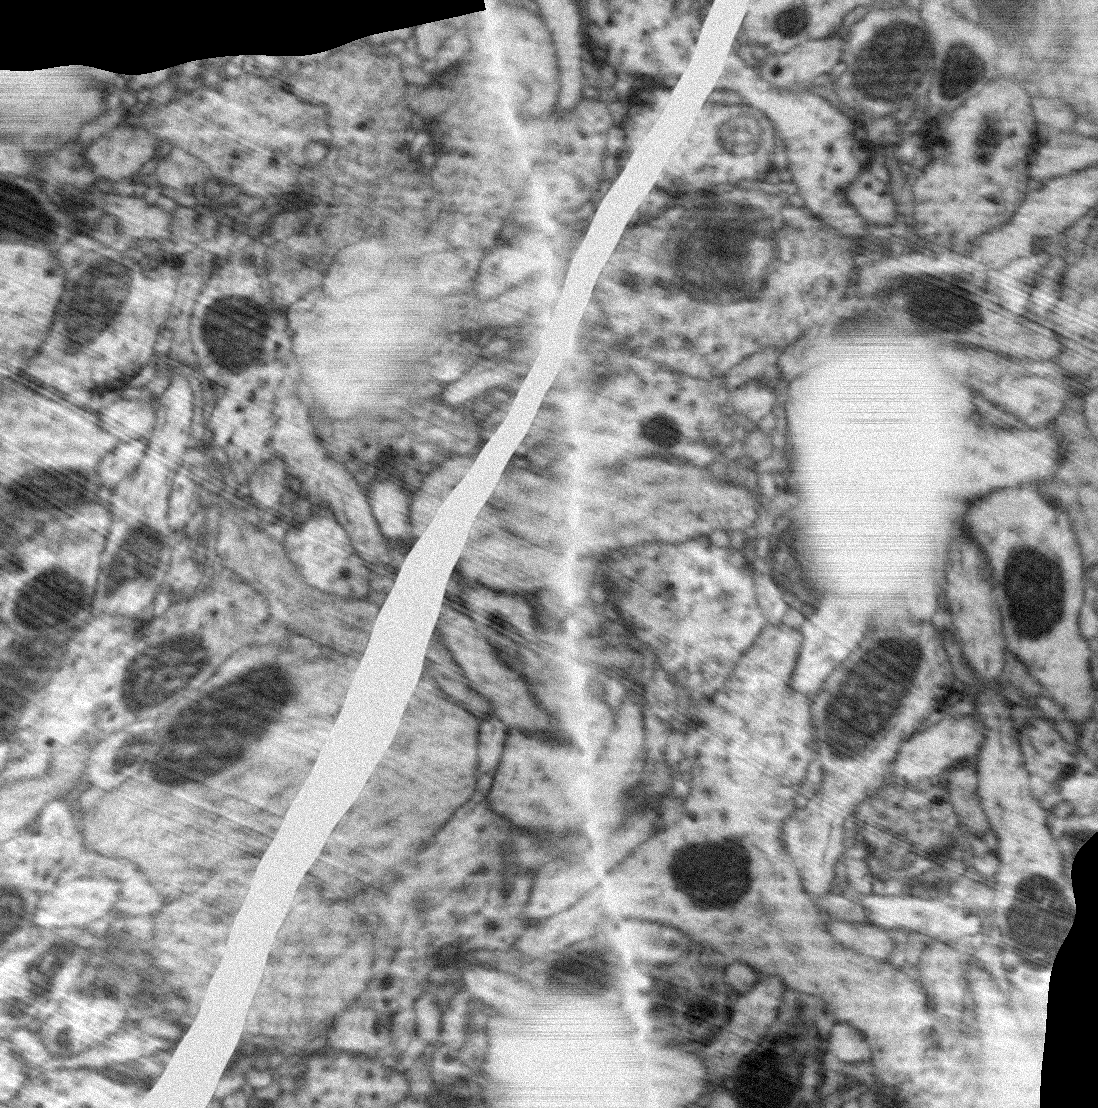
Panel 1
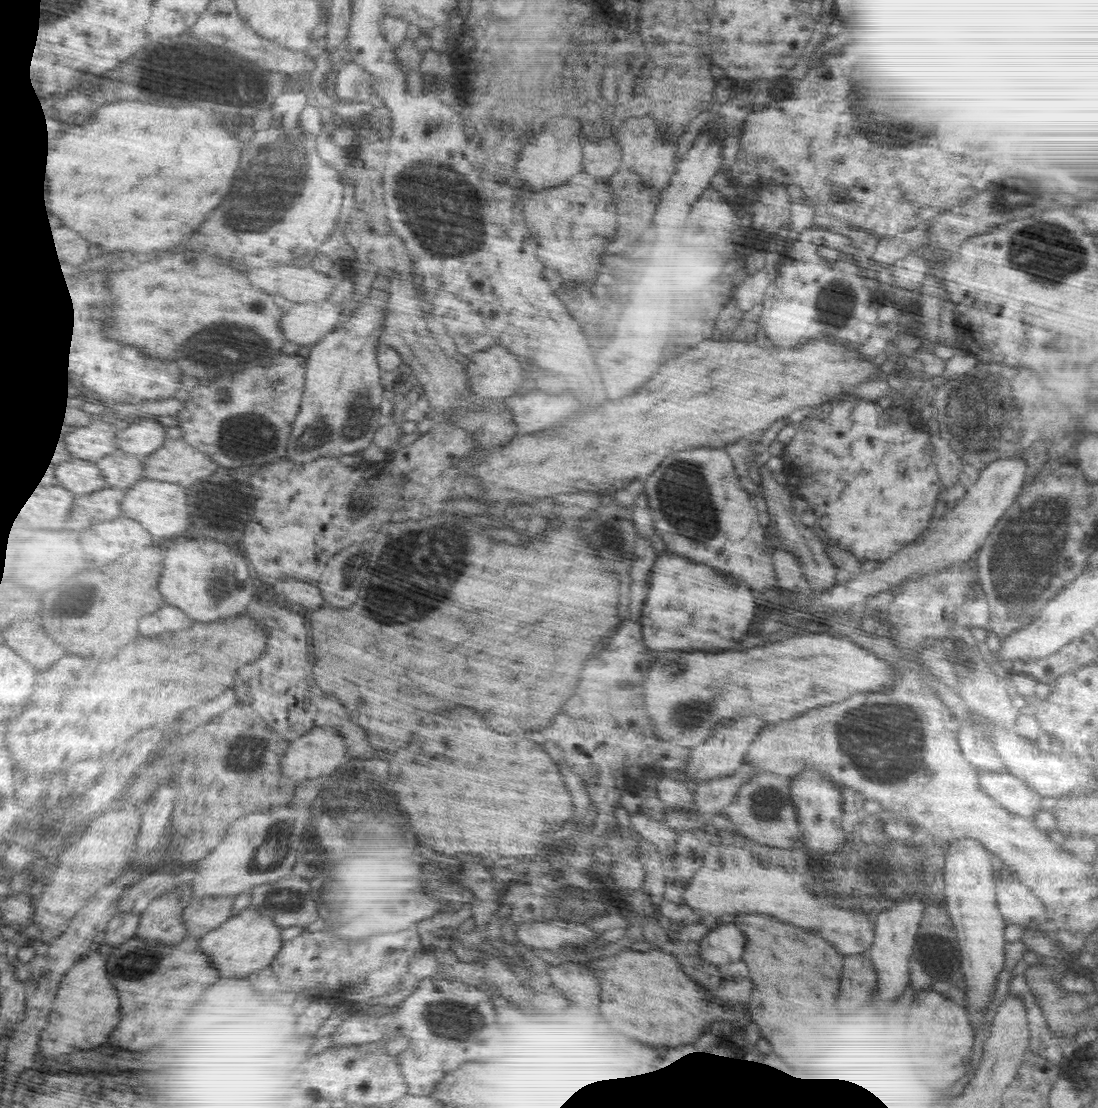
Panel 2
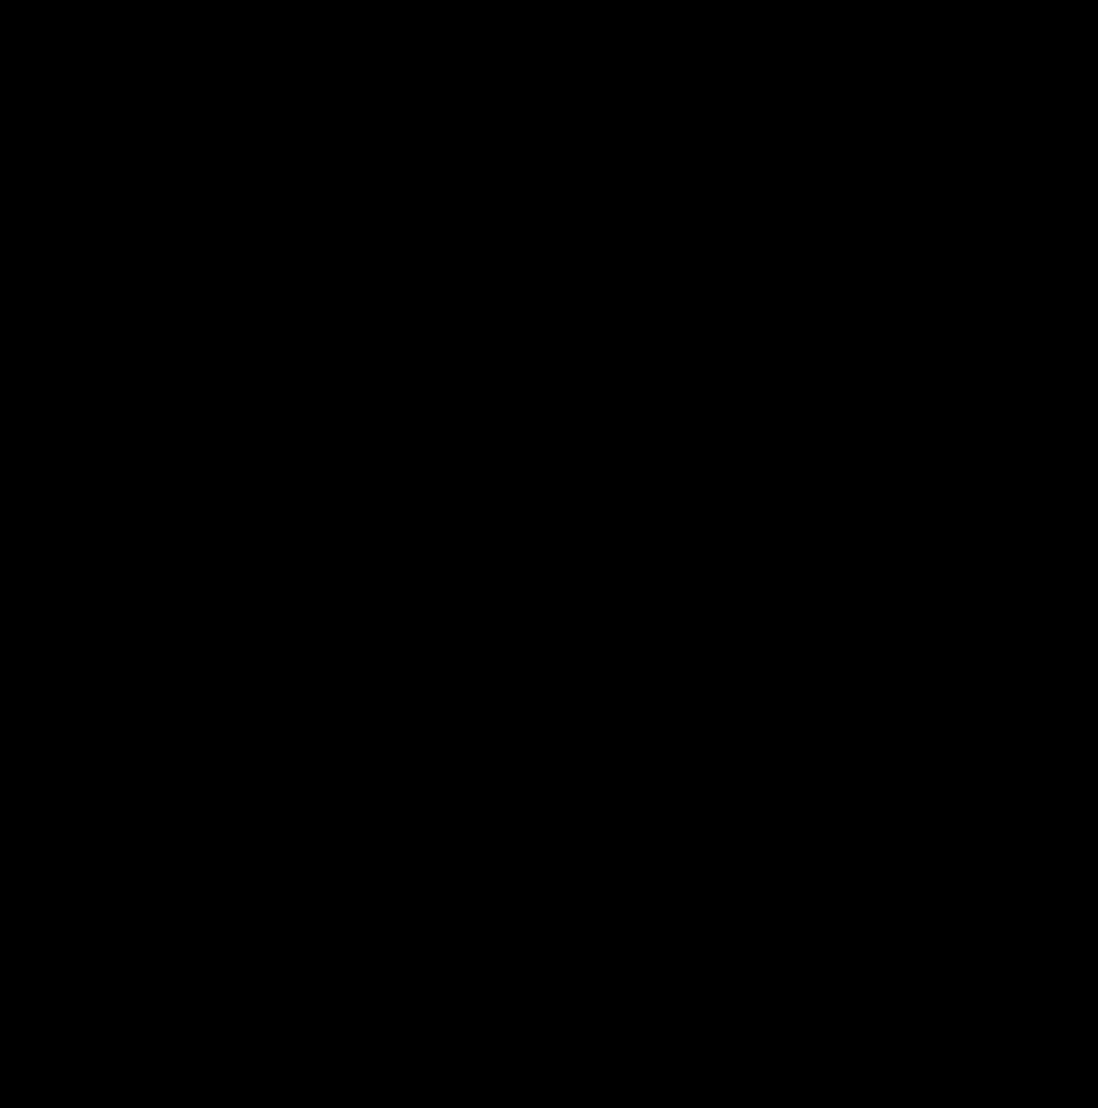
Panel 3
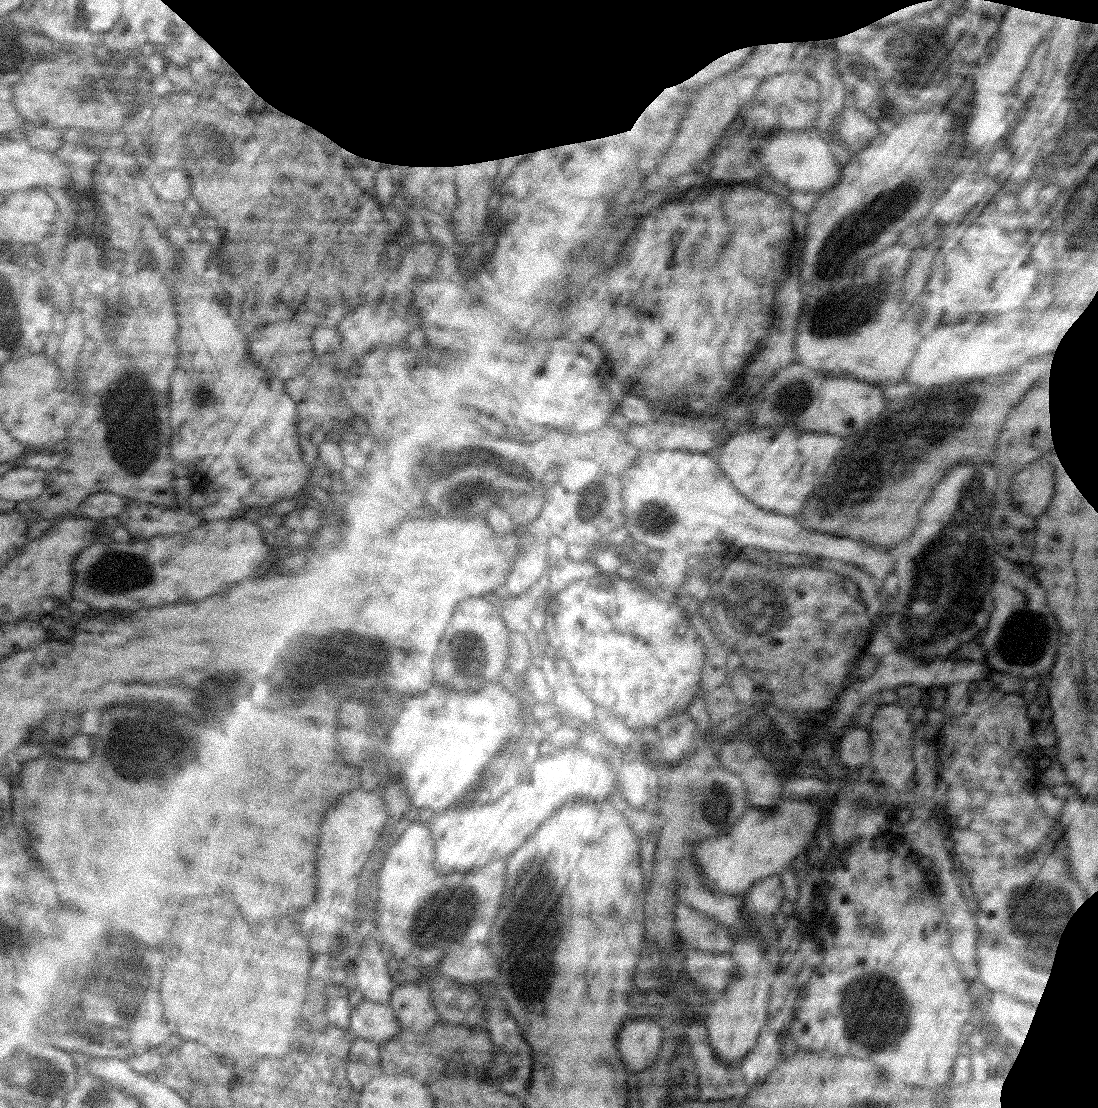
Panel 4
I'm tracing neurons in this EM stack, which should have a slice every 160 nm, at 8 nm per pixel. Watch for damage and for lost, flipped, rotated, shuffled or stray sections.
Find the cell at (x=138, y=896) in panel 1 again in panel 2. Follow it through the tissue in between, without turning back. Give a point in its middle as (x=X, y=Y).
(x=283, y=685)

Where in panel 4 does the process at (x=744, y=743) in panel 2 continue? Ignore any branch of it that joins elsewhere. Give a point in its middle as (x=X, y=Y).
(x=412, y=1004)

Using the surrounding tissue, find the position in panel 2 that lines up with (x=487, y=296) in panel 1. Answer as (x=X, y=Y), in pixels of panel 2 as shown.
(x=707, y=155)

